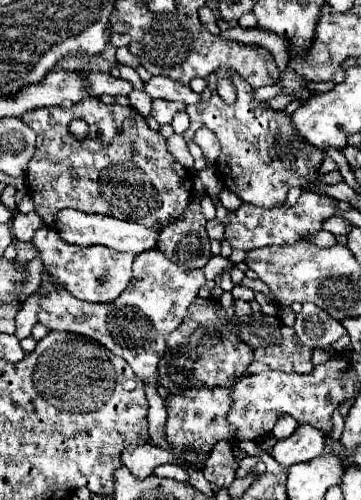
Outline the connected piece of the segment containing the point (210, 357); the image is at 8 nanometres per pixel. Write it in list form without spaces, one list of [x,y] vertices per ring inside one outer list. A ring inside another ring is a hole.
[[[197,296],[179,328],[167,338],[167,350],[159,360],[159,384],[171,394],[191,386],[229,386],[237,372],[247,372],[247,362],[251,362],[251,346],[235,336],[235,328],[227,330],[225,320],[217,316],[215,300]]]

